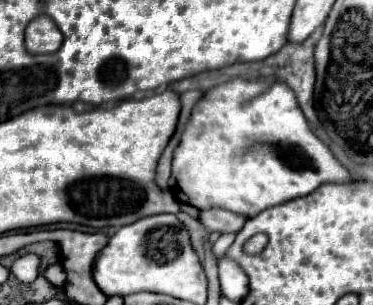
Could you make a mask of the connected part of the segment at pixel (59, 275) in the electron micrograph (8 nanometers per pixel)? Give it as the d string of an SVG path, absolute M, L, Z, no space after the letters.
M54 263L54 265L50 265L50 267L44 271L44 277L46 277L54 287L64 287L66 271L62 269L60 263Z

